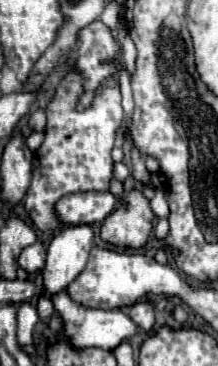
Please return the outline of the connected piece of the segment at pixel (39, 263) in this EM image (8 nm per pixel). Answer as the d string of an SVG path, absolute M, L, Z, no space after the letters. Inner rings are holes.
M41 242L27 246L19 256L19 266L27 272L37 272L45 266L45 248Z

